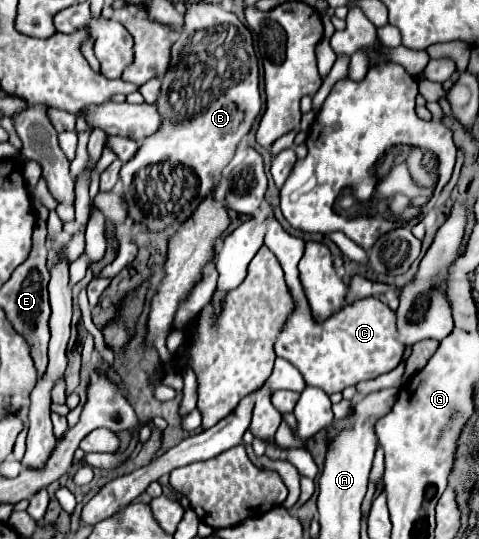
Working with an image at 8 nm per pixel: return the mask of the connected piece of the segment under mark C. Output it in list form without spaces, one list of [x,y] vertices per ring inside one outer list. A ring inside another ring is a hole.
[[[273,216],[264,237],[264,244],[276,254],[282,270],[286,274],[286,284],[296,300],[296,310],[290,314],[284,330],[276,340],[276,356],[286,358],[298,366],[308,386],[318,386],[326,394],[342,392],[348,386],[356,386],[362,380],[372,380],[376,376],[394,370],[404,354],[404,344],[398,340],[396,312],[382,304],[378,298],[364,298],[360,302],[348,304],[342,312],[322,320],[322,324],[310,318],[310,306],[298,278],[298,262],[304,252],[304,240],[290,236]]]

